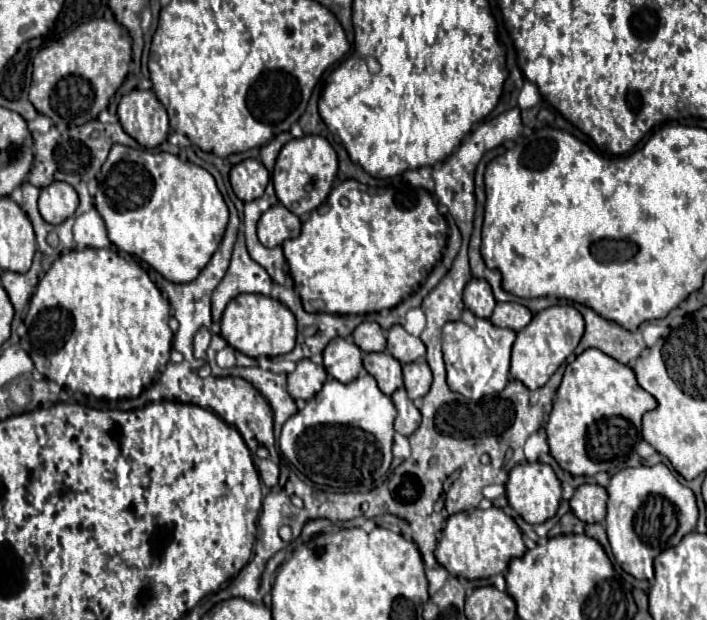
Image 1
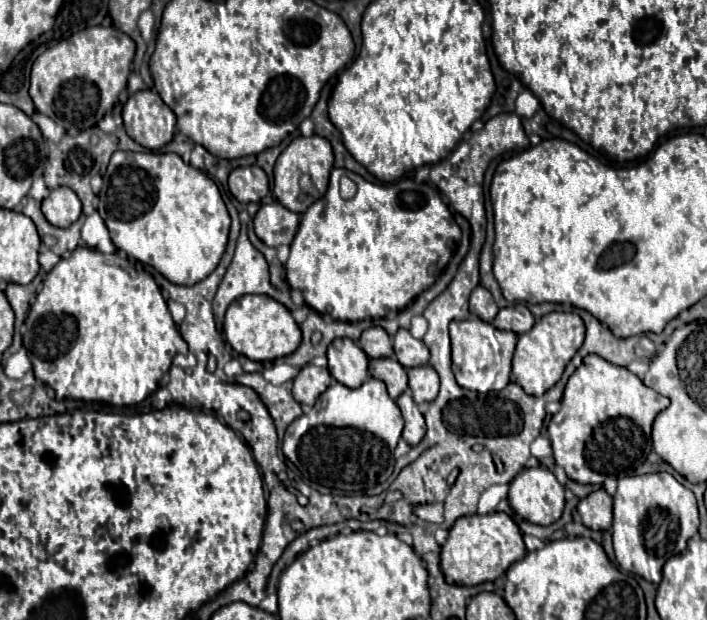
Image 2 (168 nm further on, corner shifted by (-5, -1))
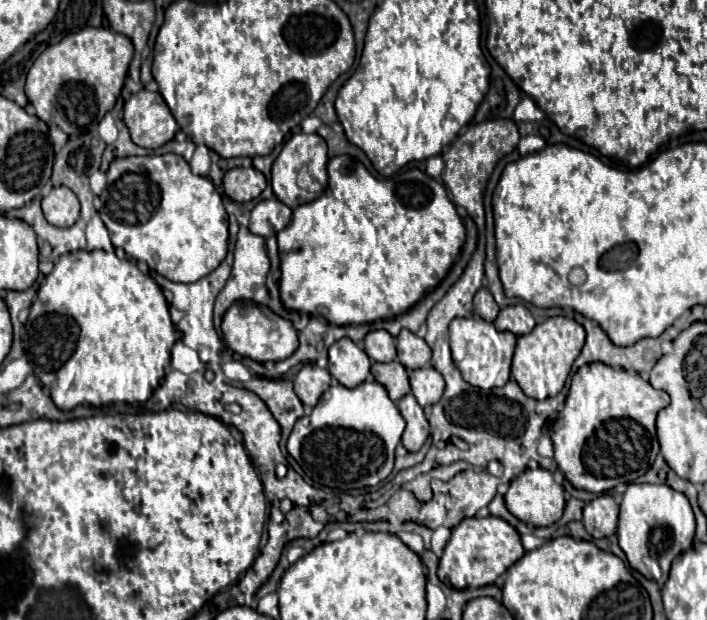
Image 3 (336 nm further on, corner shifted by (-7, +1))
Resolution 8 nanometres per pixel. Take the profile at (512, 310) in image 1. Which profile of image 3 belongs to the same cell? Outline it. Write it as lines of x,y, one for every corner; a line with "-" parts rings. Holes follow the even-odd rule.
516,304
516,306
506,306
500,310
498,318
494,320
494,326
498,330
508,330
516,336
522,336
522,334
528,334
532,328
534,328
534,316
530,314
530,310
522,304

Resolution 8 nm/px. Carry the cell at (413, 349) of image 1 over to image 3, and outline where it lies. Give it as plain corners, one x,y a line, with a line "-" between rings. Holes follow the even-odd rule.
400,330
396,342
398,342
398,360
406,370
416,370
430,362
432,352
428,344
422,338
418,338
414,332

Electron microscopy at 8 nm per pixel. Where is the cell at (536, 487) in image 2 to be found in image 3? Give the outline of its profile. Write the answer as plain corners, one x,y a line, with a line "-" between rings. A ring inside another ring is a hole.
528,468
520,476
516,476
510,482
510,488
508,488
504,500
506,500
506,508
518,520
522,520
526,524
534,524
534,526
552,526
554,522
558,522
562,518
562,512
564,512
564,490
554,480
552,472
548,472
544,468
536,468
536,470

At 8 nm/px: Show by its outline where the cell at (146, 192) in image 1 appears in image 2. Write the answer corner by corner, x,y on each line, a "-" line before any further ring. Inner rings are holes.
114,152
106,172
106,184
98,194
100,206
98,214
110,230
116,248
124,250
128,256
156,268
172,284
192,286
204,280
218,266
226,242
230,216
220,196
220,190
212,178
200,170
182,162
178,154
154,154
154,152

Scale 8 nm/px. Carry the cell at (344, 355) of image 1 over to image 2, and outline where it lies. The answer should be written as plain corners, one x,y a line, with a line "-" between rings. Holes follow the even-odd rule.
336,338
328,346
328,370
348,388
358,388
368,380
368,356
350,338

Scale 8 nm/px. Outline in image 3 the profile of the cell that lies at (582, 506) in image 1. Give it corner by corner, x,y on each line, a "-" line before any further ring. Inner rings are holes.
602,494
590,500
584,506
584,518
582,518
586,530
594,538
604,538
614,534
616,524
618,524
618,504
612,496

